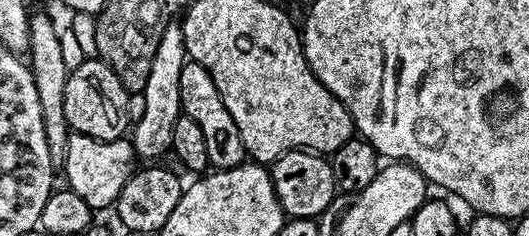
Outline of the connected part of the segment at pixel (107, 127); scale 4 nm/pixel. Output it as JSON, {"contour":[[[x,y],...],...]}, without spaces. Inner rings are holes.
{"contour":[[[99,57],[85,58],[84,63],[69,70],[68,73],[65,100],[62,102],[65,110],[65,121],[75,134],[85,135],[98,141],[114,141],[115,139],[125,138],[130,127],[130,119],[128,123],[128,99],[130,99],[130,92],[124,88],[120,78],[113,73],[103,59]]]}

